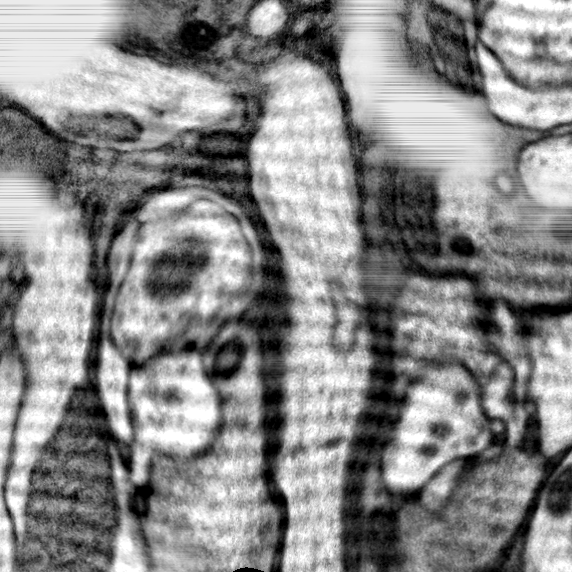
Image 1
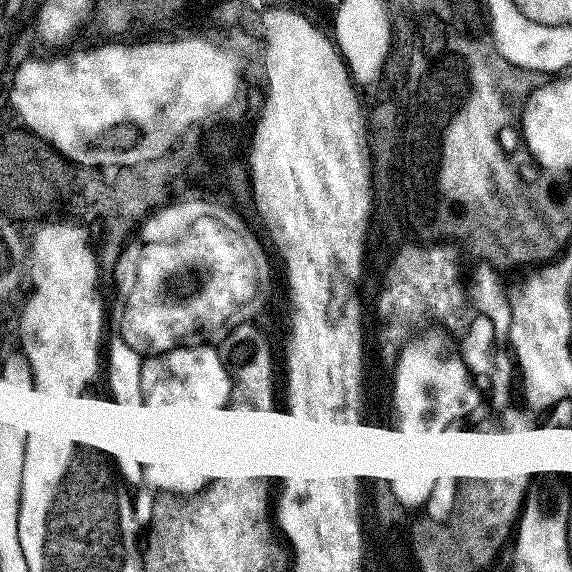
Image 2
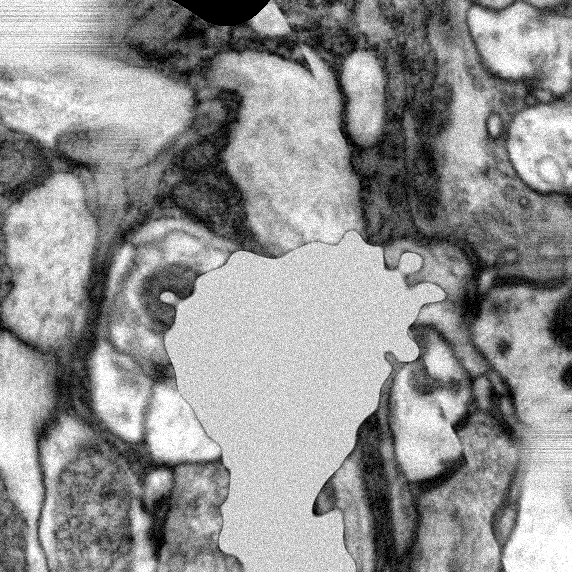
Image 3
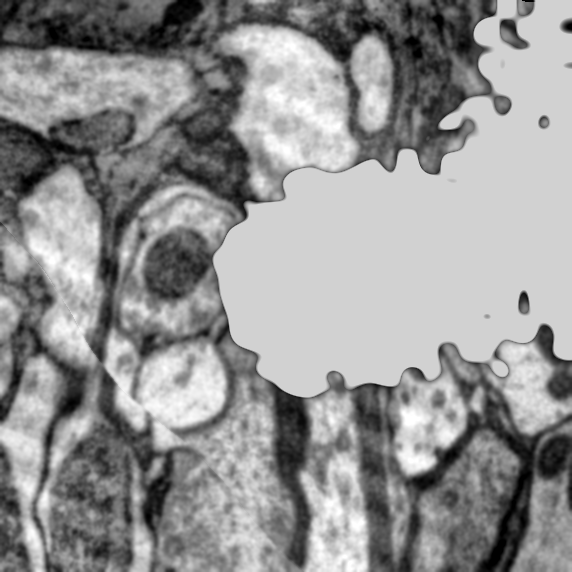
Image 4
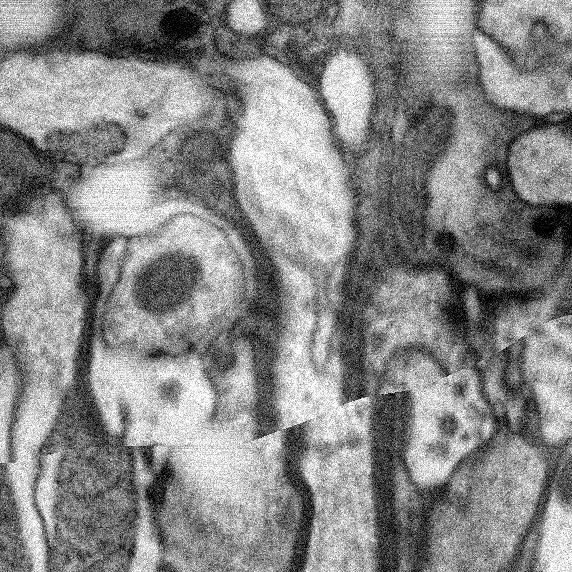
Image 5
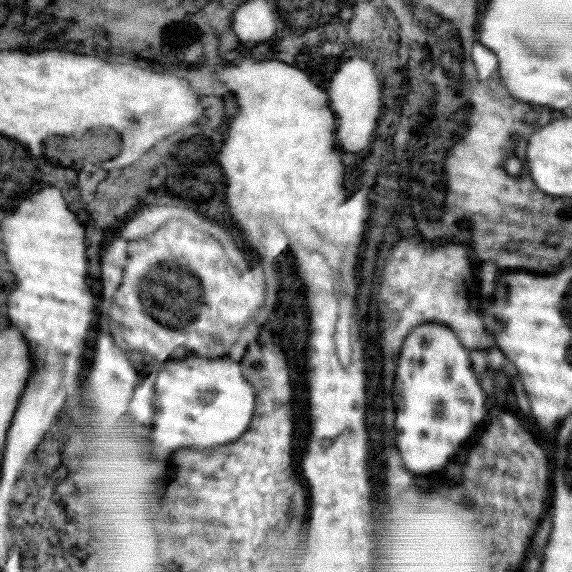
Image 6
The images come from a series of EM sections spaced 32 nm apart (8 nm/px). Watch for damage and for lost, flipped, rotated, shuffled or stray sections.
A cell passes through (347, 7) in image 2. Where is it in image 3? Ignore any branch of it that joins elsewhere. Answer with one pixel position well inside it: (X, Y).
(362, 79)

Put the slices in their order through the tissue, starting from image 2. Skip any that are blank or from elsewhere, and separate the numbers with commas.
2, 1, 5, 6, 4, 3

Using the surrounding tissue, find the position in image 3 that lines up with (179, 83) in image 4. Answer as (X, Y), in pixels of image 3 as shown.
(185, 107)

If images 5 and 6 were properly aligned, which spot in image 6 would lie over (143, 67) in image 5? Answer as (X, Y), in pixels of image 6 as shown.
(142, 74)

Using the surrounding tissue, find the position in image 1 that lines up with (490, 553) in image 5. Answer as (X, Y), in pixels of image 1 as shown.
(471, 556)

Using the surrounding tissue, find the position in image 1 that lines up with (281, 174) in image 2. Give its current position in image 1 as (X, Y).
(275, 169)

